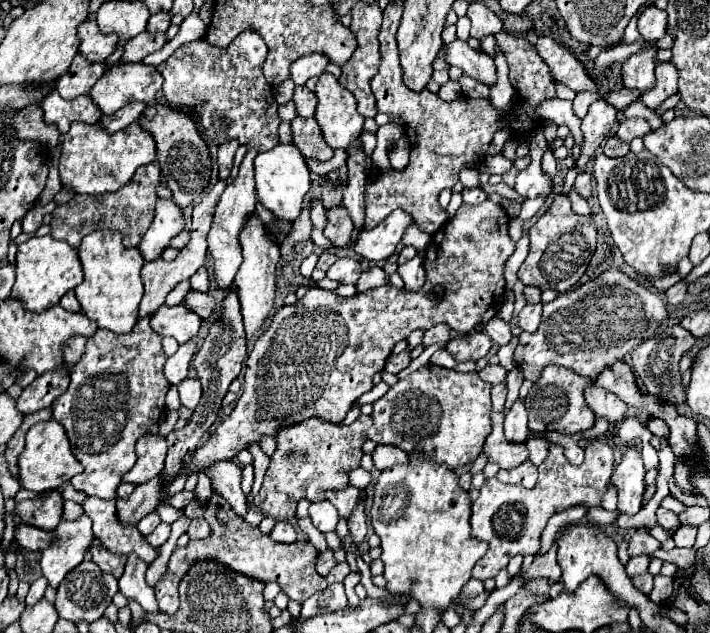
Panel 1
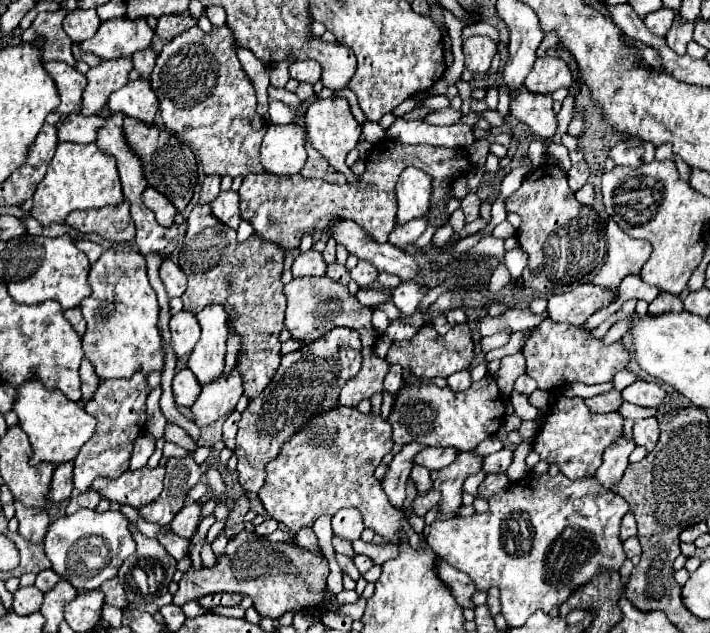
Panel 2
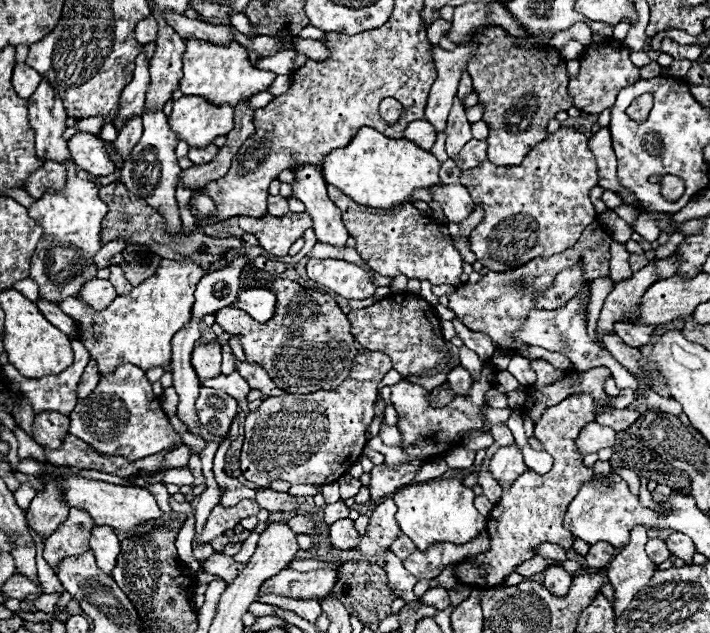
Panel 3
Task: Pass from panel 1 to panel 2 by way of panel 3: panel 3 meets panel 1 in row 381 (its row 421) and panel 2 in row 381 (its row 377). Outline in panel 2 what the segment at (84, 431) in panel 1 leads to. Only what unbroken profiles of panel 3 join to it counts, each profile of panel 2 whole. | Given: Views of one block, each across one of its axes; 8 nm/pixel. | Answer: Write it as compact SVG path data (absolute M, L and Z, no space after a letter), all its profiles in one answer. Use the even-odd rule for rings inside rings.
M136 372L132 378L104 380L100 382L94 398L84 406L88 414L92 414L98 424L94 436L82 446L80 454L74 460L74 488L86 492L94 478L104 476L116 480L128 470L128 458L132 452L132 442L144 430L146 422L146 398L150 390L146 386L146 376Z

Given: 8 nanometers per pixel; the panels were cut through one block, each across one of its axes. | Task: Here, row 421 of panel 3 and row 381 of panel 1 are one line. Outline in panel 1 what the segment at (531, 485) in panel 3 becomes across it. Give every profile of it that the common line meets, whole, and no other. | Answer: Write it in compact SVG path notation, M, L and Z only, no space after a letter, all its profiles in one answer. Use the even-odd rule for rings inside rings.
M548 366L540 380L530 388L528 396L524 398L526 410L528 410L528 428L532 432L546 432L554 430L560 434L578 434L582 430L588 430L594 426L592 412L584 400L584 390L590 386L590 378L578 376L576 372L570 372L562 366Z

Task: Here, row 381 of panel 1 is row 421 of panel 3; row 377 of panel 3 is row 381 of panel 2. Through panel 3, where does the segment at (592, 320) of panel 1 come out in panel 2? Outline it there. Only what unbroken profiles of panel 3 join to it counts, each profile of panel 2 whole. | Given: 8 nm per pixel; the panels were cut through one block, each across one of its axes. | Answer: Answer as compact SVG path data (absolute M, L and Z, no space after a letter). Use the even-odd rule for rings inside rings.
M548 318L540 322L538 330L528 338L522 352L526 356L526 374L532 376L538 382L538 388L544 392L562 388L572 382L604 384L610 382L612 376L624 370L628 364L628 352L620 344L604 346L602 340L590 338L588 332L570 324L548 322Z

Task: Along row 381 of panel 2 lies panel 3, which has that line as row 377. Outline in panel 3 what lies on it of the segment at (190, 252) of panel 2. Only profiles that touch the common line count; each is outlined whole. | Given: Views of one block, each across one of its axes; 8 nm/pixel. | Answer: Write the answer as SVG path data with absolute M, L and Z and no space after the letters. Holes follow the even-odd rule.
M236 358L236 372L250 384L250 388L254 390L262 390L264 396L280 396L282 390L270 380L270 376L266 374L266 370L258 364L250 364L250 362L240 362Z

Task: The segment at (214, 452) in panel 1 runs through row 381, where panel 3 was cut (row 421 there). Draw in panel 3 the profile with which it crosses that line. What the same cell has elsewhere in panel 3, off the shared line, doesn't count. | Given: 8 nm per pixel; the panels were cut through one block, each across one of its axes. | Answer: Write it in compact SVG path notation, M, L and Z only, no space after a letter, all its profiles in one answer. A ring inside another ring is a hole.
M368 350L366 354L358 354L354 358L352 372L344 384L332 390L318 390L312 394L282 394L264 398L262 404L250 412L244 420L244 446L240 454L240 464L244 476L258 484L268 486L274 480L286 480L290 484L332 484L340 476L348 472L352 464L358 462L362 450L368 442L368 426L374 418L374 404L378 398L378 384L388 370L392 370L392 362L382 352Z

